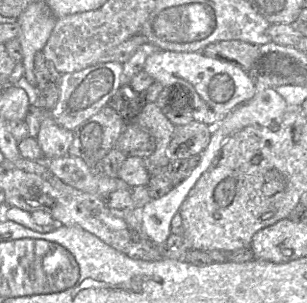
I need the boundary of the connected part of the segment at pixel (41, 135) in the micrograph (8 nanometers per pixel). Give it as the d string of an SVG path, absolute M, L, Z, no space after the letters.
M47 113L41 121L36 140L44 158L66 156L73 140L73 131L59 126Z

